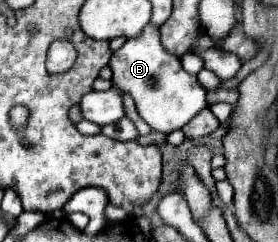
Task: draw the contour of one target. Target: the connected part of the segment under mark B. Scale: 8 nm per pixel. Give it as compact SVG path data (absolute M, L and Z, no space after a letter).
M148 24L138 38L128 40L120 50L116 50L108 66L114 74L112 84L134 98L140 118L152 130L170 134L190 122L196 112L206 108L206 90L200 86L194 74L188 74L182 68L180 60L174 54L162 48L160 32L154 24Z

